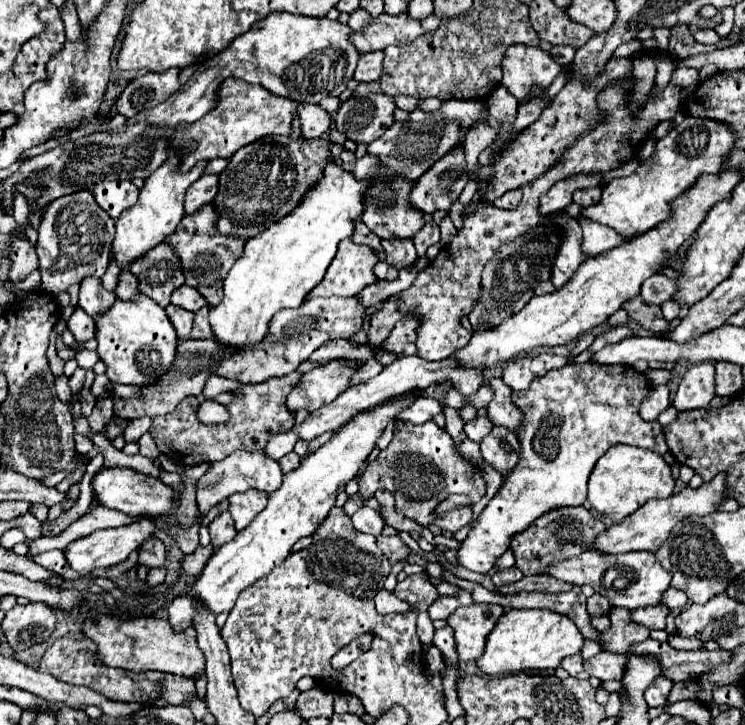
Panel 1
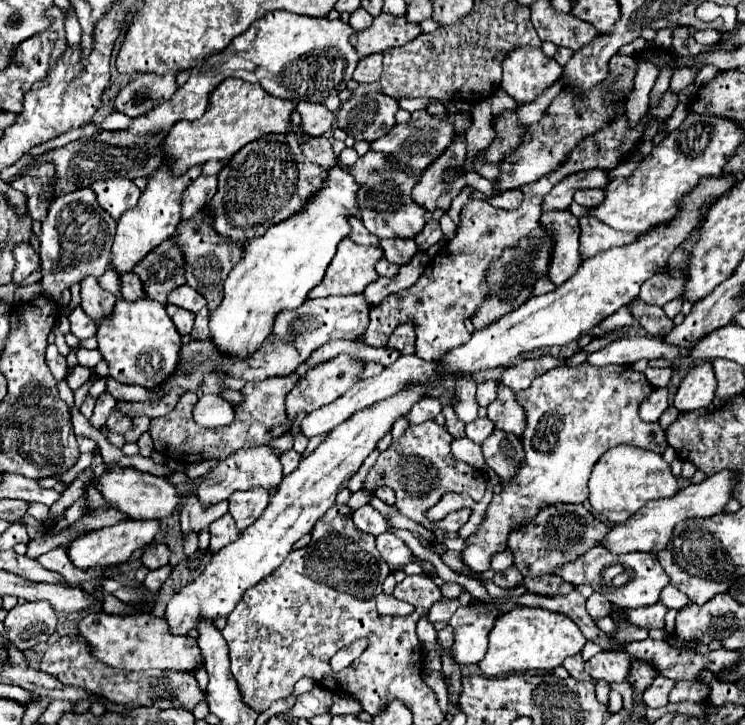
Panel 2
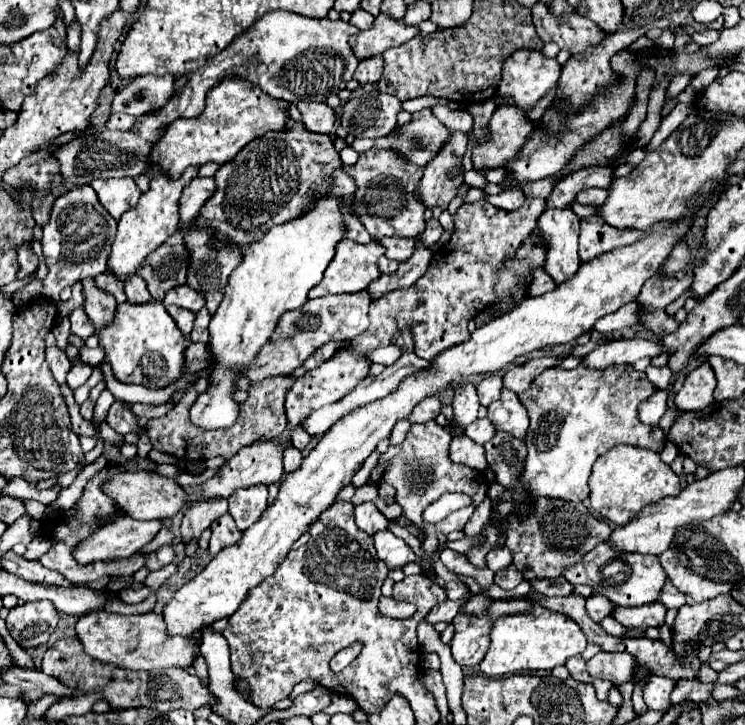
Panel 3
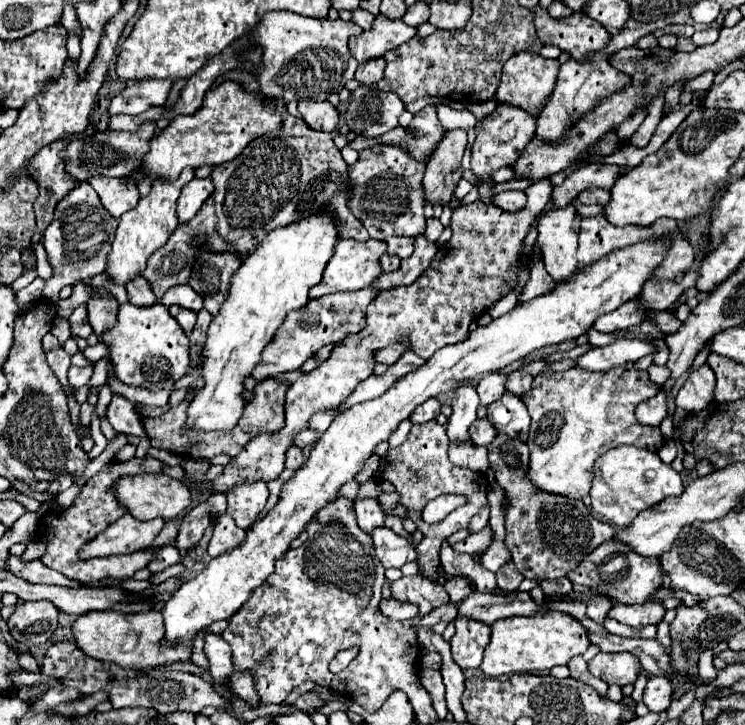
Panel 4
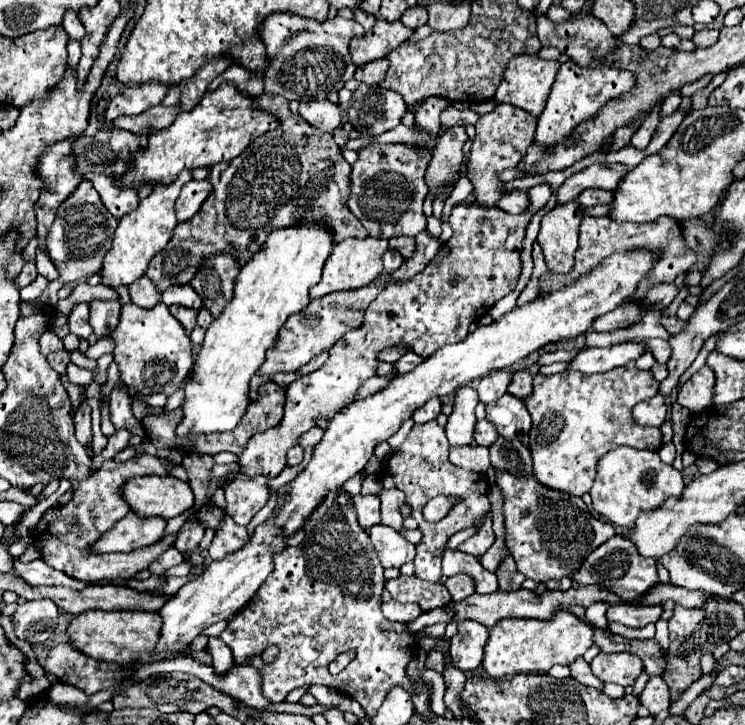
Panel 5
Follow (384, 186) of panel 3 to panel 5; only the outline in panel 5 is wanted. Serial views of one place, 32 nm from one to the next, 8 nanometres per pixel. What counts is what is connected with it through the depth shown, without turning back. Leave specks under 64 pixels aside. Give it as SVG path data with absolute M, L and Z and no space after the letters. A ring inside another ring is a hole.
M372 144L358 150L358 160L350 172L350 212L362 222L372 238L392 236L418 236L426 230L426 216L422 212L428 188L424 174L432 154L426 150L414 150L404 144Z

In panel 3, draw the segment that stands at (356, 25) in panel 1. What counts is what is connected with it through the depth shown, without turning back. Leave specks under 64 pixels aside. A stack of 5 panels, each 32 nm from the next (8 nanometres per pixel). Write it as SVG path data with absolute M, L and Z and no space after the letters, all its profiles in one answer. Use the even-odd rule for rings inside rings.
M358 8L356 12L352 12L352 18L350 18L350 24L354 24L358 30L368 30L370 24L374 22L374 16L364 12L362 8Z

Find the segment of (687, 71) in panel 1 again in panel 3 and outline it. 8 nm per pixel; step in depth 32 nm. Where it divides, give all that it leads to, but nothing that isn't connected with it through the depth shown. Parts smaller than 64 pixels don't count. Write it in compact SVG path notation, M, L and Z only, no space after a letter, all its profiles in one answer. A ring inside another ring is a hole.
M674 76L674 80L670 82L666 94L668 96L678 96L690 84L690 80L692 80L692 76Z

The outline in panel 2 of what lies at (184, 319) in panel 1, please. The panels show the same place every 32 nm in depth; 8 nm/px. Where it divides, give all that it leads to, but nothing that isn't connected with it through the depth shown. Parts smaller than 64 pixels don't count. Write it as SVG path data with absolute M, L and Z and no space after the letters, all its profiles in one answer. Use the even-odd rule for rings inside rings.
M166 306L166 312L168 316L172 318L176 330L180 332L180 336L188 336L190 330L192 330L192 324L194 324L194 314L184 310L184 308L176 308L176 306Z

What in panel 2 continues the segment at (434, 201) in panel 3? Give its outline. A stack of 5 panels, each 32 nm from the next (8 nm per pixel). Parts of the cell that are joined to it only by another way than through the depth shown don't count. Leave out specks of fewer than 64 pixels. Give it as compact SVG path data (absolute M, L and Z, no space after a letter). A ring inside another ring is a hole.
M458 136L438 160L434 160L418 184L412 190L412 200L420 204L424 210L434 212L436 208L448 210L450 202L462 192L466 186L466 140Z

